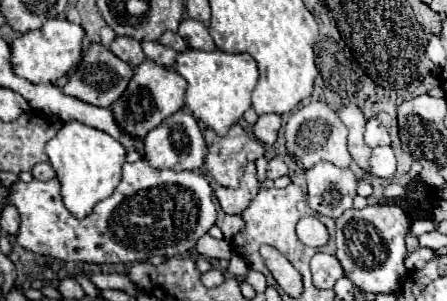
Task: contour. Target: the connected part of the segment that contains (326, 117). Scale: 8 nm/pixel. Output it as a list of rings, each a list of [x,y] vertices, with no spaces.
[[[310,102],[298,108],[284,126],[284,140],[288,156],[296,156],[302,162],[302,170],[308,170],[310,166],[326,160],[332,162],[338,168],[348,168],[352,164],[352,156],[346,150],[346,136],[348,130],[338,118],[338,114],[328,108],[324,102]]]

